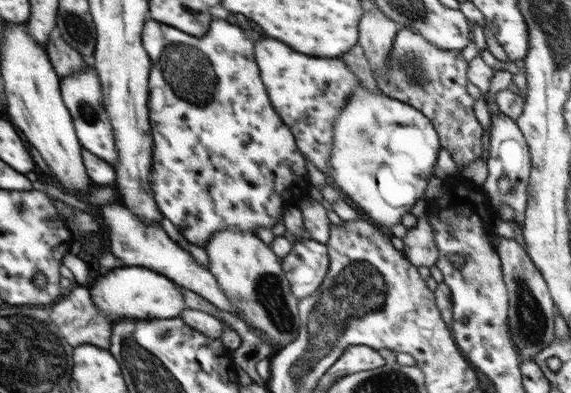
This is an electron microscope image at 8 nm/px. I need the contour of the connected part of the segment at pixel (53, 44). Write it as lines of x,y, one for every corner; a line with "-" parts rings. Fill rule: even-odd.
57,32
49,38
45,47
56,74
60,78
80,72
87,66
86,59
69,44
64,42

